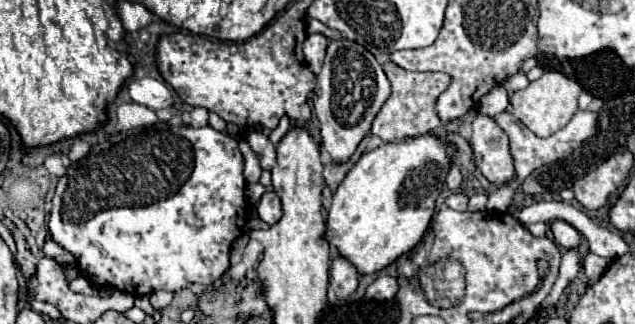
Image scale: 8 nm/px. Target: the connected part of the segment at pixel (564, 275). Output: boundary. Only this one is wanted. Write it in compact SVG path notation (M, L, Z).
M572 248L570 252L566 252L562 256L562 266L560 266L560 276L552 288L552 292L548 294L548 298L542 302L542 308L550 306L550 304L556 304L564 290L568 288L568 284L578 276L578 272L582 270L582 254L580 254L580 248Z

